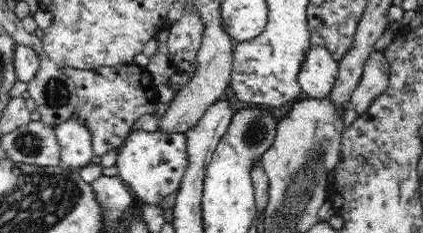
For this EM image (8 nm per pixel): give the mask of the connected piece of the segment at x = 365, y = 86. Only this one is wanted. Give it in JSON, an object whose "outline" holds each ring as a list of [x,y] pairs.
{"outline":[[[373,51],[364,62],[360,83],[349,101],[349,107],[356,111],[358,118],[362,118],[372,102],[388,89],[389,73],[383,52]]]}

